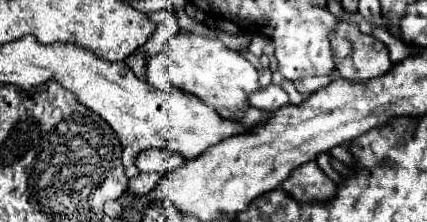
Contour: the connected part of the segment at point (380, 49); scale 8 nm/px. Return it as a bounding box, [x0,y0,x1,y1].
[333,20,393,82]

